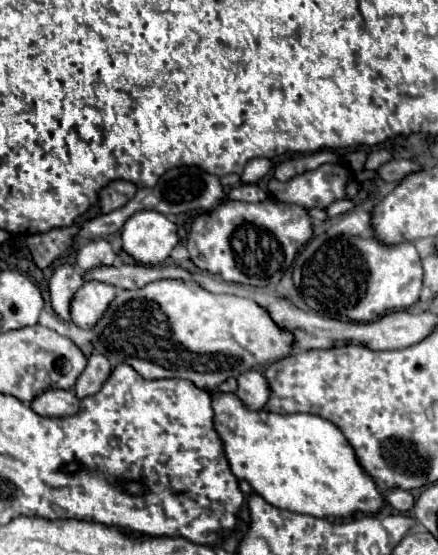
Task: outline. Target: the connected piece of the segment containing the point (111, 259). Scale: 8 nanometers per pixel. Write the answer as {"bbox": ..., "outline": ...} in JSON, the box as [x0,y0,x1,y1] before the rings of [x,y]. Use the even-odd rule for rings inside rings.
{"bbox":[77,238,117,270],"outline":[[[103,238],[87,242],[77,250],[77,266],[81,270],[91,270],[97,266],[111,266],[115,262],[117,262],[115,252],[111,250],[111,244]]]}

